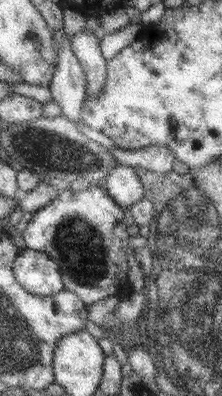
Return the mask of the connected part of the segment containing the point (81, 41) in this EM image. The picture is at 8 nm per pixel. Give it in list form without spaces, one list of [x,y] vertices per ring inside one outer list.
[[[82,30],[72,36],[72,49],[78,55],[88,74],[87,97],[96,99],[104,95],[108,82],[110,62],[102,56],[100,33]]]

